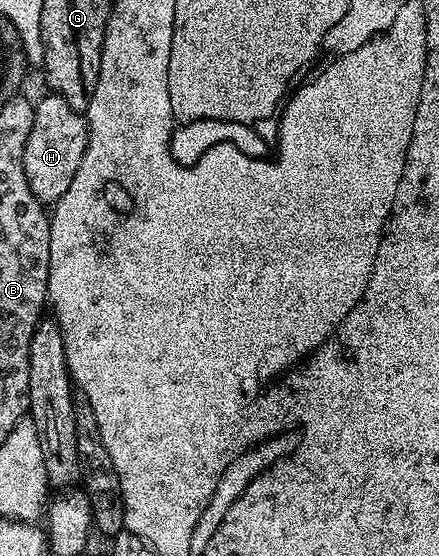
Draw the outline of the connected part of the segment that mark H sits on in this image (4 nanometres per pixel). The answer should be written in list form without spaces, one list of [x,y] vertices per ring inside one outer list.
[[[46,93],[42,100],[34,103],[32,129],[24,145],[24,173],[32,193],[43,205],[53,205],[68,193],[68,185],[72,185],[72,177],[76,177],[76,169],[80,169],[89,136],[85,114],[72,109],[64,97]]]

